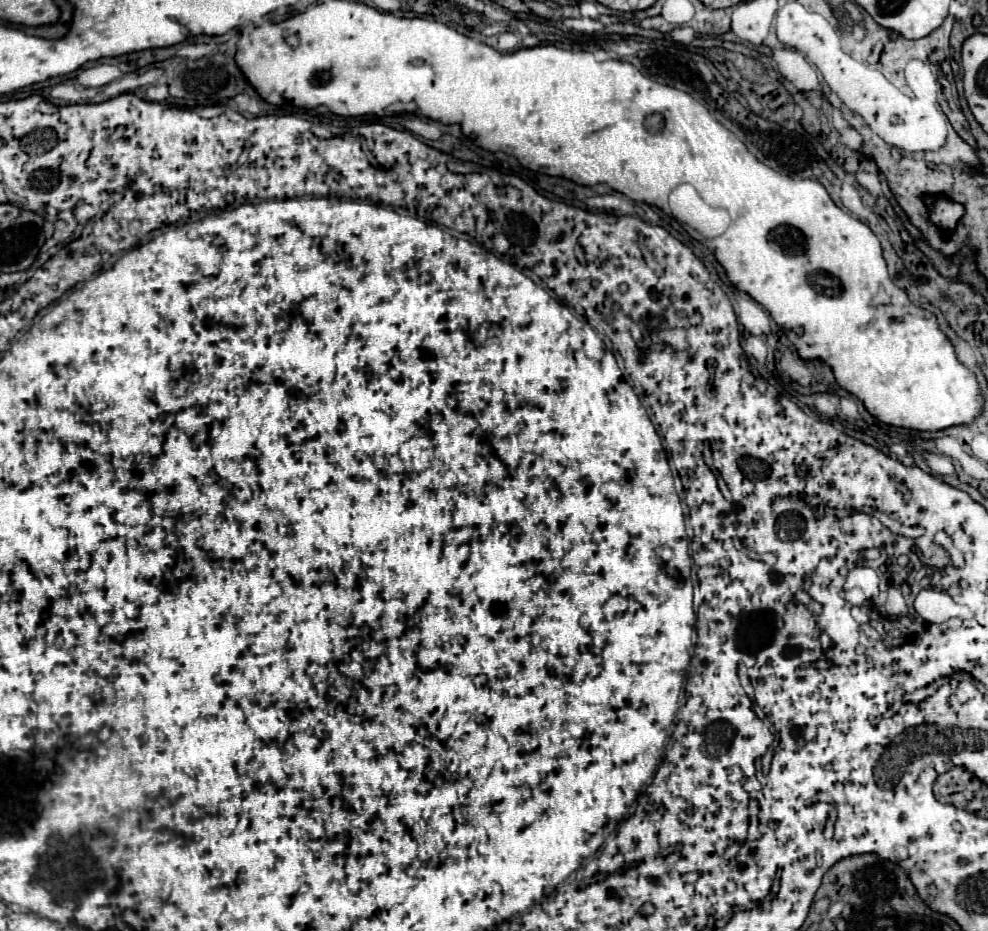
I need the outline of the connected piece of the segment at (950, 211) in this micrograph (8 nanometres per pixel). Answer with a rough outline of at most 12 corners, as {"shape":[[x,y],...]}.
{"shape":[[933,200],[933,222],[955,228],[963,216],[961,204]]}

